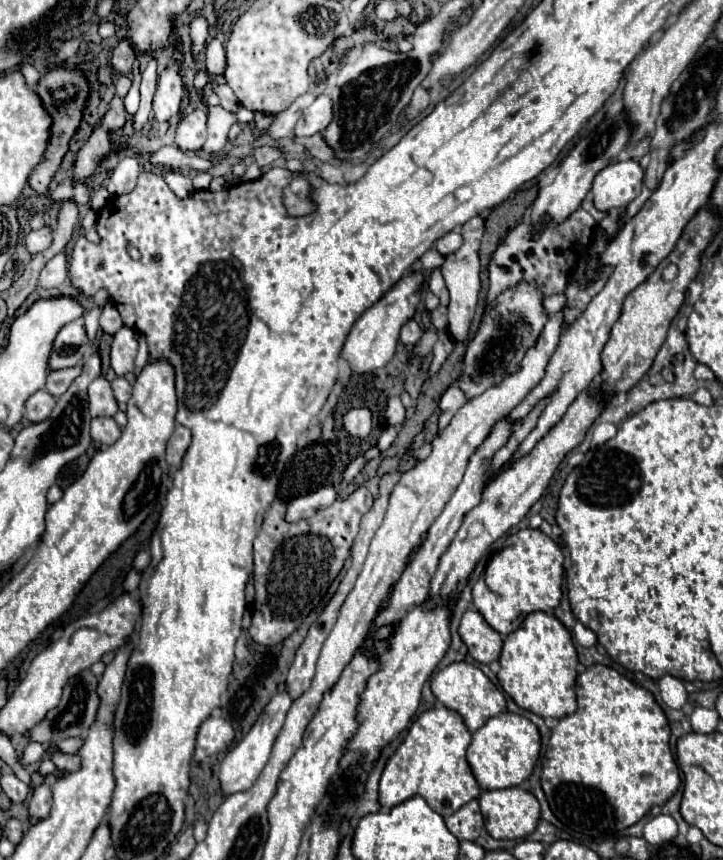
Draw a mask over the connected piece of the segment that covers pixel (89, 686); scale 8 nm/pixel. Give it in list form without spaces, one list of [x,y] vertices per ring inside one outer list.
[[[91,670],[81,672],[77,678],[71,678],[65,688],[63,688],[63,696],[57,708],[49,710],[45,720],[41,724],[37,724],[31,732],[31,740],[37,740],[41,744],[47,744],[51,740],[63,740],[63,738],[73,738],[73,736],[85,736],[87,728],[93,724],[97,708],[99,708],[99,696],[95,692],[97,688],[97,676],[91,674]]]

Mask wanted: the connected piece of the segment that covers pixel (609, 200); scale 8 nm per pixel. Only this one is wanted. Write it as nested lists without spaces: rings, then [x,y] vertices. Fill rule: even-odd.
[[[637,160],[613,162],[603,168],[593,180],[593,202],[597,210],[611,210],[611,208],[627,208],[631,200],[641,194],[643,186],[643,168]]]

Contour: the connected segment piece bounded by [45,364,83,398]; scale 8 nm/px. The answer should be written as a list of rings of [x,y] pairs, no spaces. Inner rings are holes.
[[[83,364],[73,366],[73,368],[63,368],[63,370],[59,370],[59,372],[49,372],[49,374],[47,374],[45,390],[47,390],[51,396],[59,398],[61,394],[67,392],[67,388],[71,386],[71,382],[73,382],[81,372],[83,372]]]

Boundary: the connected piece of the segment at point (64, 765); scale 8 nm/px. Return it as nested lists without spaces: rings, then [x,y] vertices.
[[[55,750],[51,754],[51,760],[55,762],[57,770],[63,770],[63,772],[71,772],[71,770],[79,768],[79,758],[75,754],[65,754],[61,750]]]

